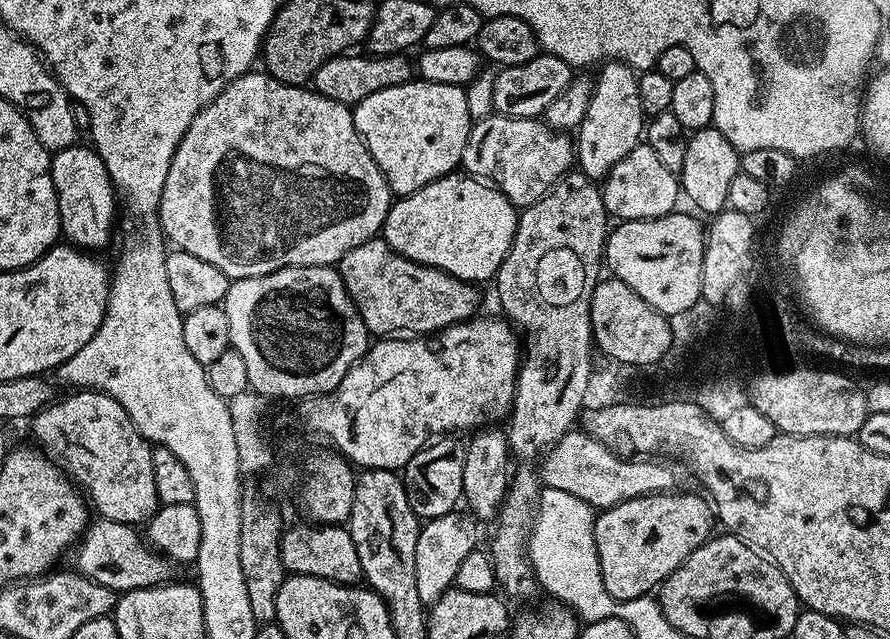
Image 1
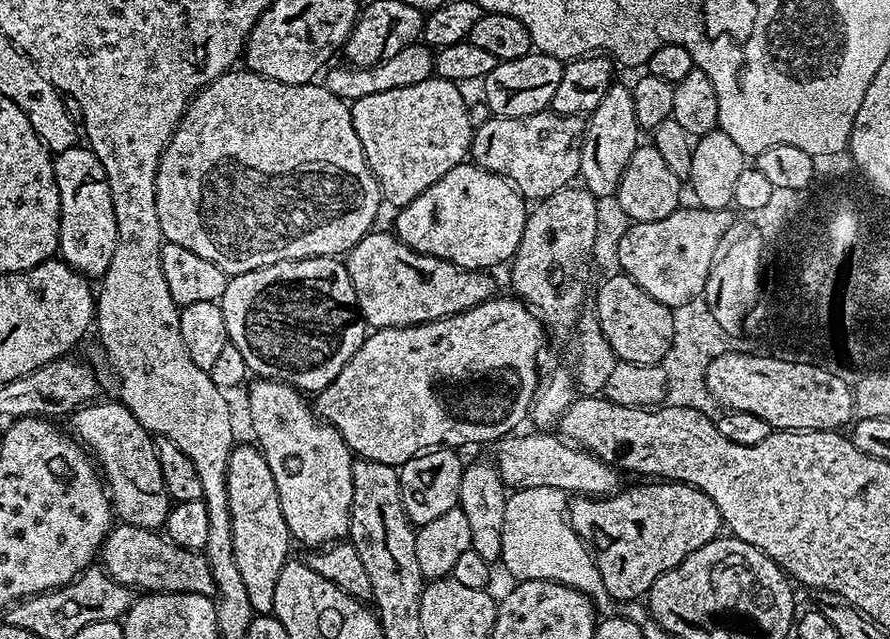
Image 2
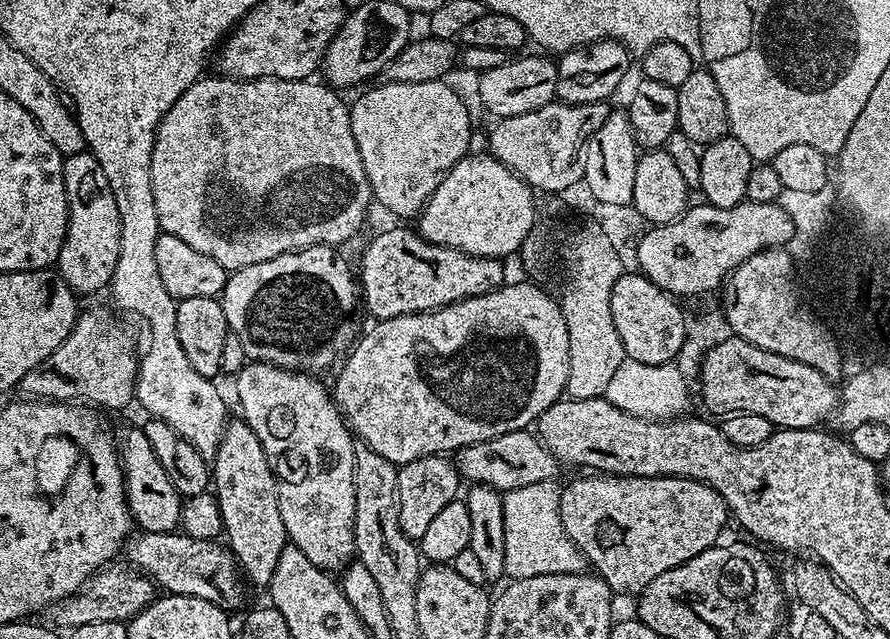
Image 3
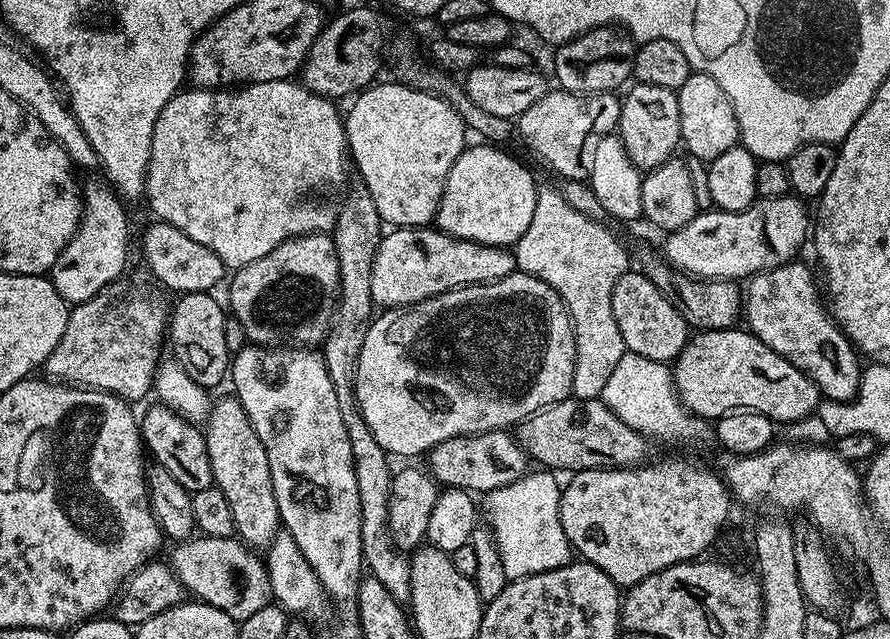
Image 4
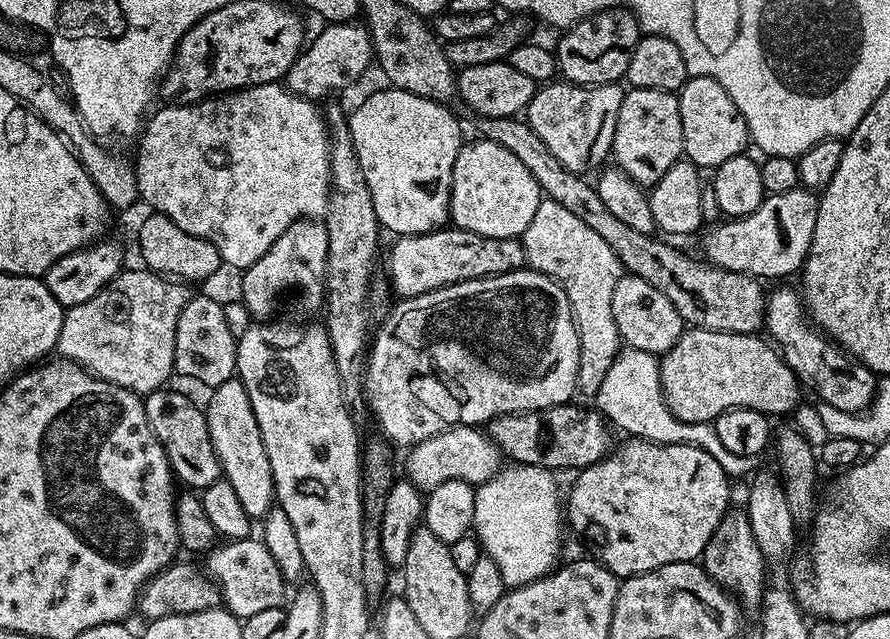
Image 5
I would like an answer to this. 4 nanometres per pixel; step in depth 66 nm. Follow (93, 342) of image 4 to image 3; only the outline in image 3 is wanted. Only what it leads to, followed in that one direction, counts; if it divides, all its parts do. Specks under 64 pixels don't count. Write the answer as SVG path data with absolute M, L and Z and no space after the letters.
M88 308L77 315L66 342L44 364L34 366L30 374L23 376L18 388L28 398L83 402L101 409L124 408L133 403L136 394L137 367L138 356L132 353L132 340L120 329L119 322L104 308Z

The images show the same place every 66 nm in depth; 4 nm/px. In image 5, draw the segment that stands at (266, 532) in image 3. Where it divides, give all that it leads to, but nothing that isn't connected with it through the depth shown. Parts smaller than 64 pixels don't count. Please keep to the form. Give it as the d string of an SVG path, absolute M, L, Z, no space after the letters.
M232 377L222 382L209 393L208 404L205 403L207 429L210 440L218 454L221 473L228 480L237 497L241 499L242 508L254 520L261 519L274 506L273 471L270 470L266 448L262 445L261 430L250 404L249 392L239 377Z

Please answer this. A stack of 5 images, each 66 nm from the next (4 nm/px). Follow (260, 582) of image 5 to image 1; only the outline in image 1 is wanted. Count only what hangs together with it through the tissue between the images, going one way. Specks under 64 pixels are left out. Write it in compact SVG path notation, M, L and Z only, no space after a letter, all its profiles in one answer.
M103 518L93 519L75 549L75 571L117 594L169 583L173 579L173 561L167 556L161 556L141 533L139 536L136 532L139 531L131 524Z

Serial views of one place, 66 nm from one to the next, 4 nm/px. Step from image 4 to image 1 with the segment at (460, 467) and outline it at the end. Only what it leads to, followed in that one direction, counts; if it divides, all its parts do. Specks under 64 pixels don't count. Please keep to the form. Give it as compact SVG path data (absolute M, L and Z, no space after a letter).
M573 430L544 453L538 464L538 475L544 488L566 490L566 494L582 498L582 502L594 510L603 510L630 498L673 491L680 480L675 467L677 468L675 463L660 458L625 458L587 432Z

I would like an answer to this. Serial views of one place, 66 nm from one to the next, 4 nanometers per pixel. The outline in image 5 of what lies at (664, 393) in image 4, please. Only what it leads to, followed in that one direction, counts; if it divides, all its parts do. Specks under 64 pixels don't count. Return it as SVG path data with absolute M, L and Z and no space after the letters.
M628 345L621 347L595 394L594 406L614 428L615 426L620 428L629 437L648 440L653 444L692 444L706 450L729 479L736 480L744 475L747 477L755 471L755 459L736 455L727 450L719 441L713 423L684 423L674 418L673 412L663 400L659 357L648 351L637 350Z

